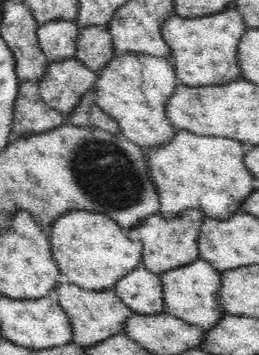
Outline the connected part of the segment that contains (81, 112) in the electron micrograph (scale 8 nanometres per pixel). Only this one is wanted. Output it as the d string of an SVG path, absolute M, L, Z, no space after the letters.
M94 90L86 92L75 104L73 113L66 118L66 122L77 127L94 127L111 133L120 133L119 124L95 104L94 97Z

